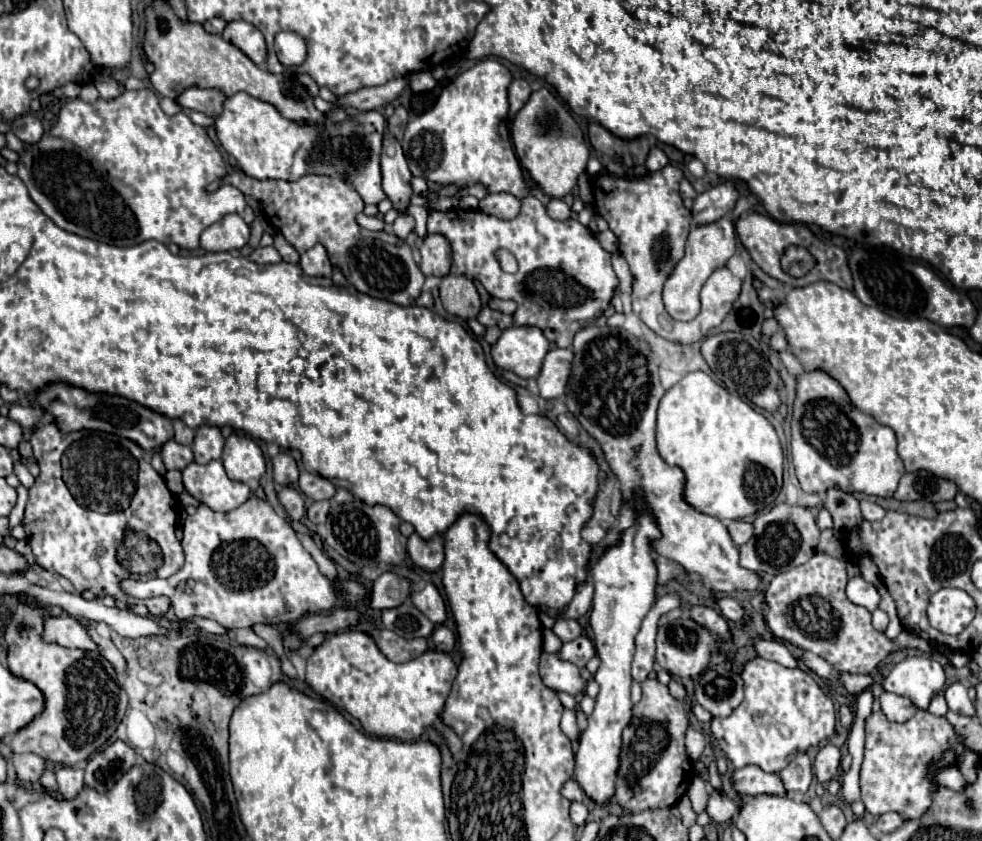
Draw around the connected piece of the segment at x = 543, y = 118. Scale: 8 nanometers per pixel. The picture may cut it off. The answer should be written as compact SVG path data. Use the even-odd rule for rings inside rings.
M549 88L533 92L529 102L517 112L511 124L511 140L521 166L529 172L533 182L551 198L567 196L577 186L579 174L585 172L589 148L585 144L583 132L569 114L567 106Z

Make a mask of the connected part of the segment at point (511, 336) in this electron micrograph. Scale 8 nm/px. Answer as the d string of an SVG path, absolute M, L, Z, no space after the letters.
M513 326L503 330L497 344L493 344L493 360L499 368L511 370L521 378L539 376L539 366L551 350L545 334L535 326Z

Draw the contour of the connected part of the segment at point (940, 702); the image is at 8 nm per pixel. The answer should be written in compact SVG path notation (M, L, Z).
M937 694L933 700L931 700L931 704L929 704L929 712L931 714L937 714L937 716L945 716L947 714L947 702L945 702L945 698L943 698L943 694Z

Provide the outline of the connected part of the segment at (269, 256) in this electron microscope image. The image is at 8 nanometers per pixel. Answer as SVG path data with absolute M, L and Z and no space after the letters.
M267 246L267 248L255 248L249 256L255 264L279 264L281 256L275 250L275 246Z

